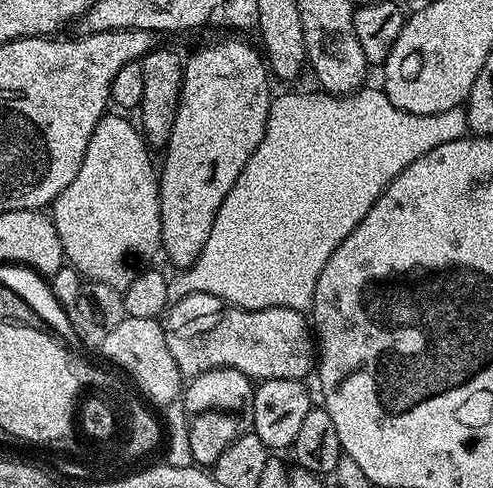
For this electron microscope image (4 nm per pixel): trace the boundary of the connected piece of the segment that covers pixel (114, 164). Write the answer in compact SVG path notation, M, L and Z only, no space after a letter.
M107 113L96 125L84 153L84 161L72 177L72 181L54 199L52 218L54 228L60 237L65 262L78 272L79 276L109 287L125 289L134 280L136 272L160 247L160 201L158 200L159 172L156 163L150 160L152 154L141 130L125 119L125 114Z

